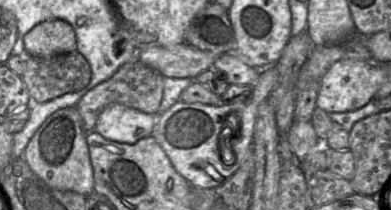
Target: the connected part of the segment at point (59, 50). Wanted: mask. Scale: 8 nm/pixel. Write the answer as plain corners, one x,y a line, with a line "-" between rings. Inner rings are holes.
62,19
41,22
23,38
25,52
31,57
50,57
77,50
73,27

